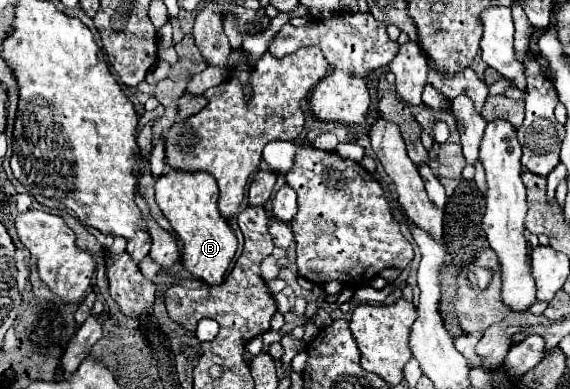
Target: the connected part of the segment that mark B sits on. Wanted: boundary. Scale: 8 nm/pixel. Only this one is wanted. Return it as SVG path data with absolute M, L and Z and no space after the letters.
M170 168L156 178L156 202L184 242L182 262L186 270L208 284L220 284L236 254L238 240L228 220L218 212L216 180L208 172L178 172Z

